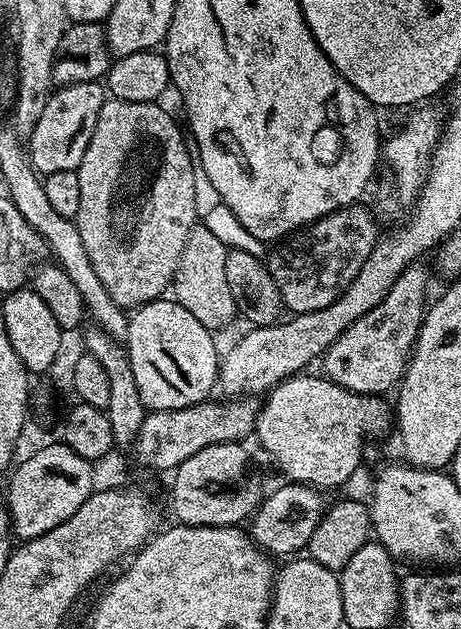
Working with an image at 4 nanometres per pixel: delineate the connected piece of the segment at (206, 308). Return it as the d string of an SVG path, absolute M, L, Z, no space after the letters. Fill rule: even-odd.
M202 222L193 226L184 244L183 253L176 269L171 292L174 301L187 309L210 332L225 327L237 316L233 297L226 281L226 261L229 249L219 241L215 235Z

